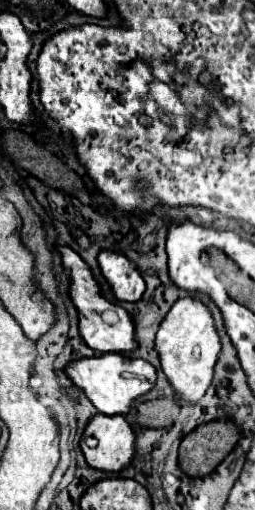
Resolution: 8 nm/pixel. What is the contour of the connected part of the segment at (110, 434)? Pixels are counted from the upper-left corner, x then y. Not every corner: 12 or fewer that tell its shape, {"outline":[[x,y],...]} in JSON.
{"outline":[[95,415],[81,445],[93,469],[121,473],[135,459],[123,415]]}

